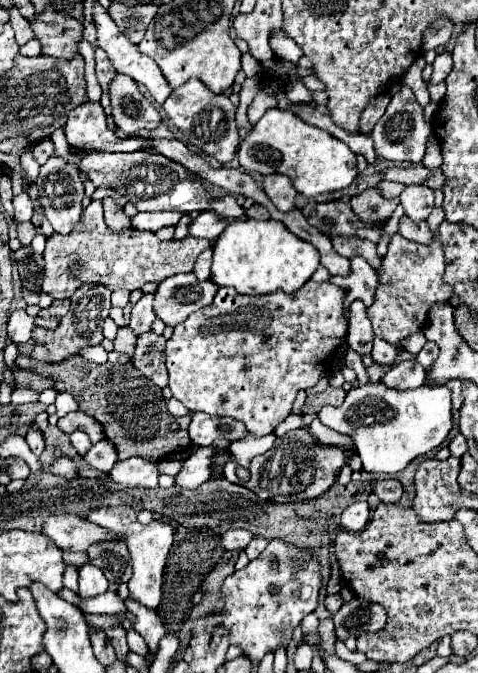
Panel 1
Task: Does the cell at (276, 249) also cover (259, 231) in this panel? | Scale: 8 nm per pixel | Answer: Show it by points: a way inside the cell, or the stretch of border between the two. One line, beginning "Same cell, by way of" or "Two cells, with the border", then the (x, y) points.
Same cell, by way of (271, 237)

